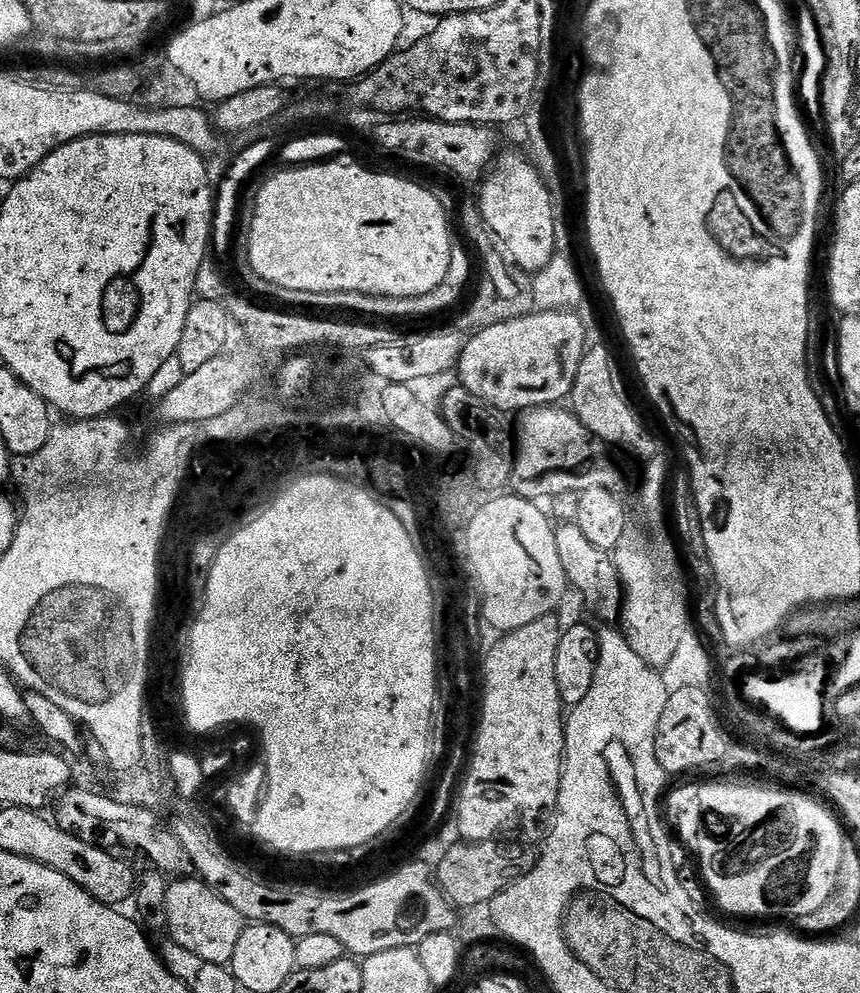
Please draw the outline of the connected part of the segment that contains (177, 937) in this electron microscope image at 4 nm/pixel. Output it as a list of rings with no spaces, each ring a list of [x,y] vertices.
[[[176,878],[168,884],[166,894],[166,932],[180,948],[192,956],[204,960],[205,965],[231,965],[238,938],[242,938],[246,921],[238,910],[234,910],[216,891],[199,878]]]

